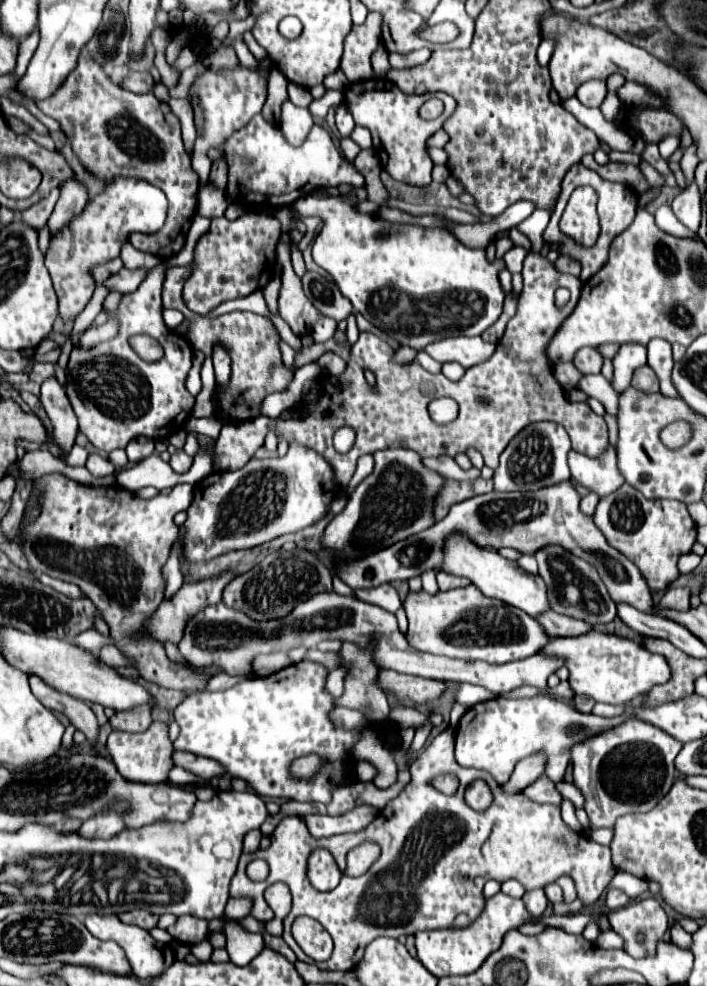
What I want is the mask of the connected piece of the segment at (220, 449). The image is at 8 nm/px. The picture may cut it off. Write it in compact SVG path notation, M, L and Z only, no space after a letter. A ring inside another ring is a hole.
M258 417L242 423L222 427L216 439L216 471L234 471L246 465L254 453L264 445L264 437L270 429L270 419Z

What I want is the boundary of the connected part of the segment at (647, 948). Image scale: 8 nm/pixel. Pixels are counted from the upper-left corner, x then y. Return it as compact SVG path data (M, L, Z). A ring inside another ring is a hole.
M642 899L642 901L634 903L634 905L630 903L630 905L626 905L626 907L618 909L618 911L612 911L608 915L608 921L610 921L612 929L624 939L624 951L628 955L636 957L636 959L656 955L656 947L658 947L658 943L664 939L664 935L668 931L668 915L666 915L666 911L662 909L662 905L656 899ZM638 931L644 931L644 935L646 935L646 943L644 945L640 945L636 941L636 933Z

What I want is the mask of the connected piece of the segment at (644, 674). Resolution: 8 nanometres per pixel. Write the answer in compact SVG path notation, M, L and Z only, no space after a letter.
M590 631L590 635L580 637L550 639L542 651L550 651L550 655L562 655L562 659L566 659L566 667L570 669L570 687L576 695L586 695L610 705L626 705L648 693L652 687L670 681L672 675L662 655L650 653L636 641L622 635Z

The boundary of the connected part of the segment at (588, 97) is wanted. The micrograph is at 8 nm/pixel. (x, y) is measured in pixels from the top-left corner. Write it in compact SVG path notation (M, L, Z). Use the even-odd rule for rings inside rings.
M594 79L594 81L586 81L578 87L576 97L586 105L586 107L600 107L600 103L606 99L608 95L608 85L602 79Z

